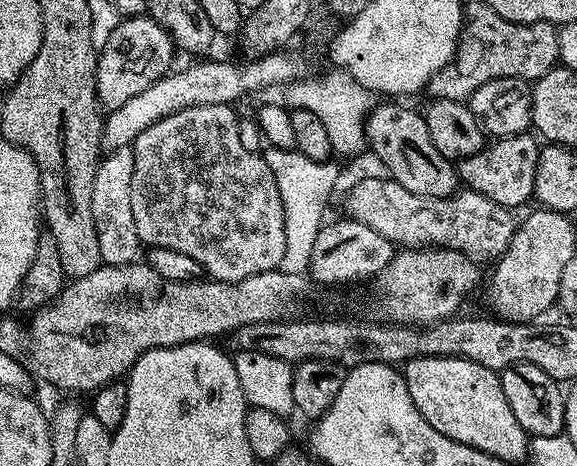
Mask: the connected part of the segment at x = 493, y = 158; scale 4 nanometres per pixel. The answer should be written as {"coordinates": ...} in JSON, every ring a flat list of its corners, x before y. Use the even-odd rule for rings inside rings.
{"coordinates":[[533,133,513,134,507,138,499,138,483,146,480,152,461,159,456,169,461,185,477,194,488,196,496,204,507,208,522,206,534,198,536,184,536,160,540,142]]}

